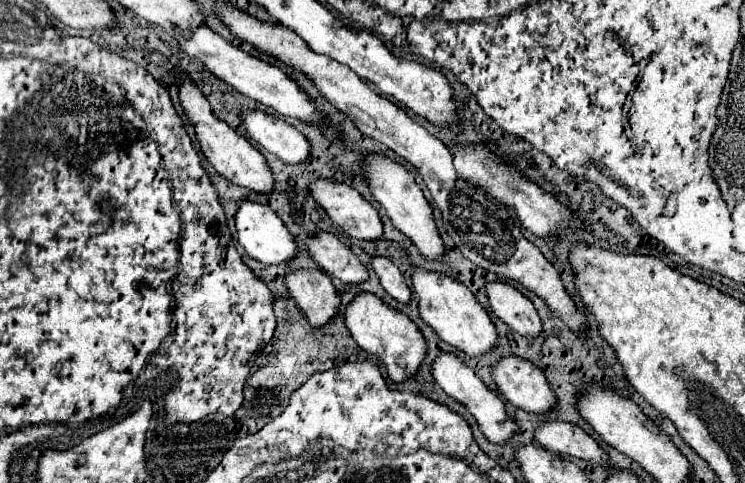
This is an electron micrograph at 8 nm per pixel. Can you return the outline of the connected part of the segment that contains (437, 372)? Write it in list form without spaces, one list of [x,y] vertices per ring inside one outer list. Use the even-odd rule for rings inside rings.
[[[441,354],[441,356],[433,362],[433,378],[435,378],[435,382],[437,382],[451,398],[455,398],[457,402],[461,402],[461,404],[473,414],[473,418],[477,420],[481,432],[485,434],[485,438],[487,438],[489,442],[503,446],[503,444],[507,444],[507,442],[517,434],[517,424],[515,424],[513,418],[507,416],[503,400],[501,400],[493,390],[489,390],[489,388],[483,384],[483,380],[481,380],[479,376],[475,376],[475,372],[473,372],[469,366],[465,366],[455,354]]]

